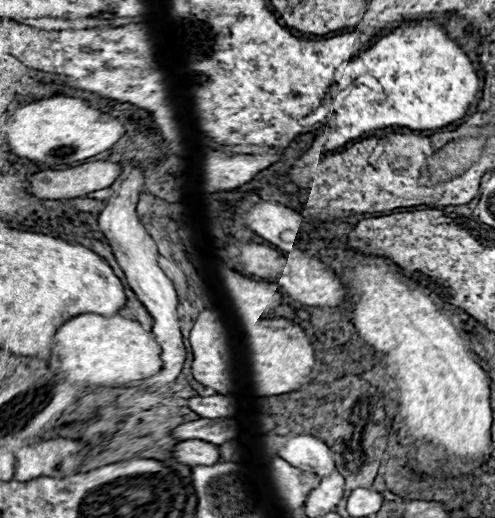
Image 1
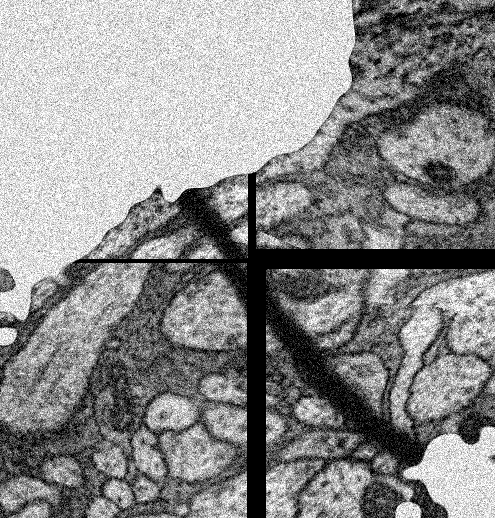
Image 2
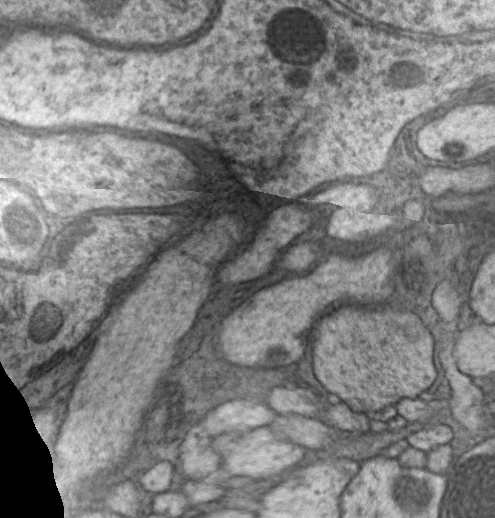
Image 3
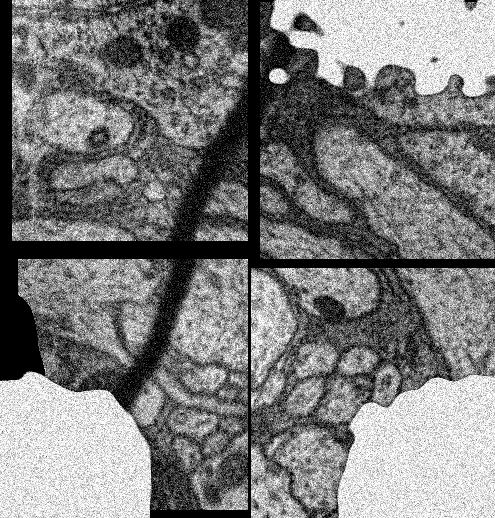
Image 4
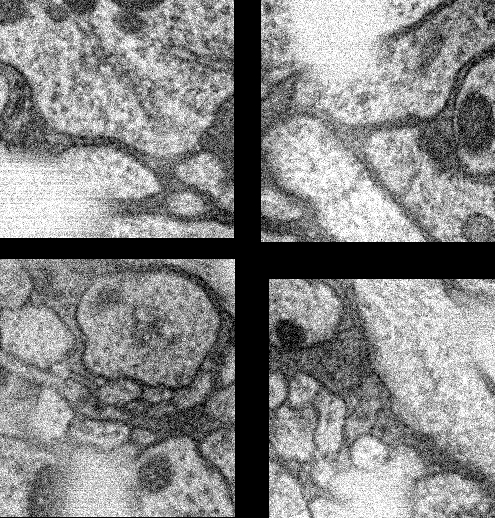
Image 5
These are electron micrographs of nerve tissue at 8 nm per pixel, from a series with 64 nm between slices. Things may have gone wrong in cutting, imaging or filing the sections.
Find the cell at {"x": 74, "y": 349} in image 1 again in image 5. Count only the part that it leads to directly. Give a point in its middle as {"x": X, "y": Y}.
{"x": 35, "y": 333}

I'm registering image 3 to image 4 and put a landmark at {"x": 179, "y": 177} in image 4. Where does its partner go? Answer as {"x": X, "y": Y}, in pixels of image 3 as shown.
{"x": 390, "y": 202}

